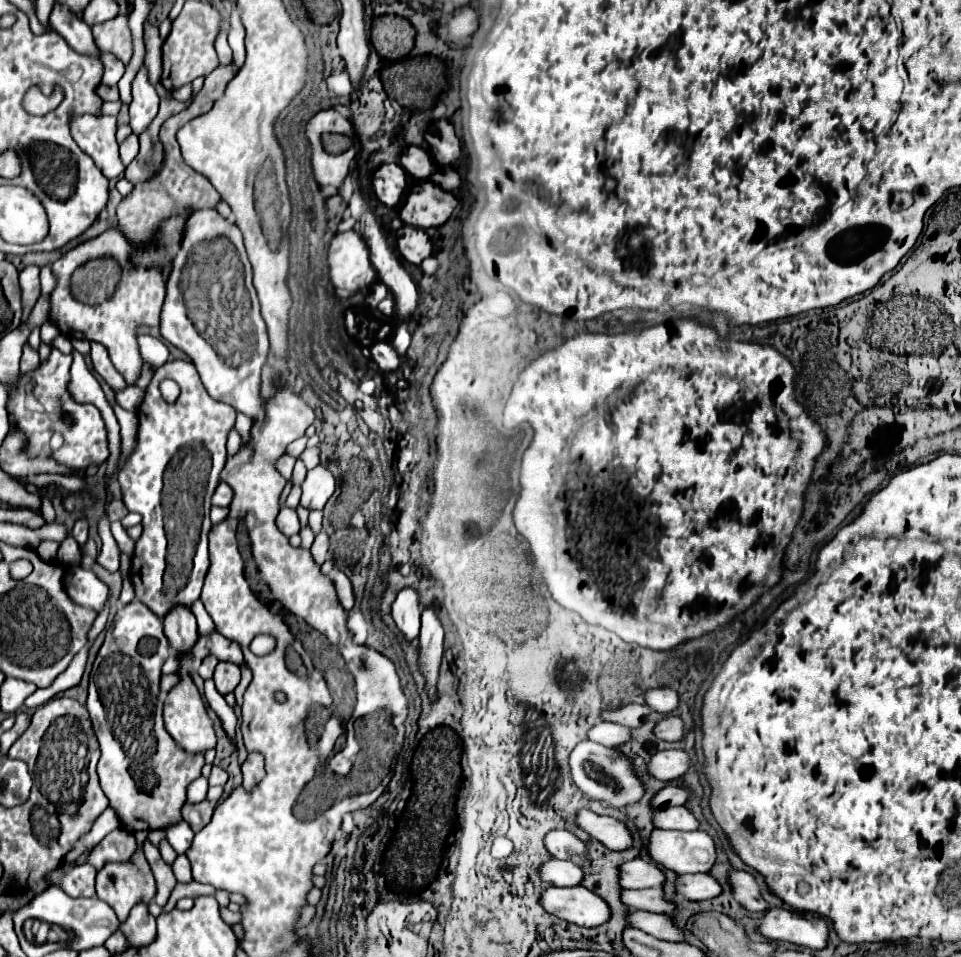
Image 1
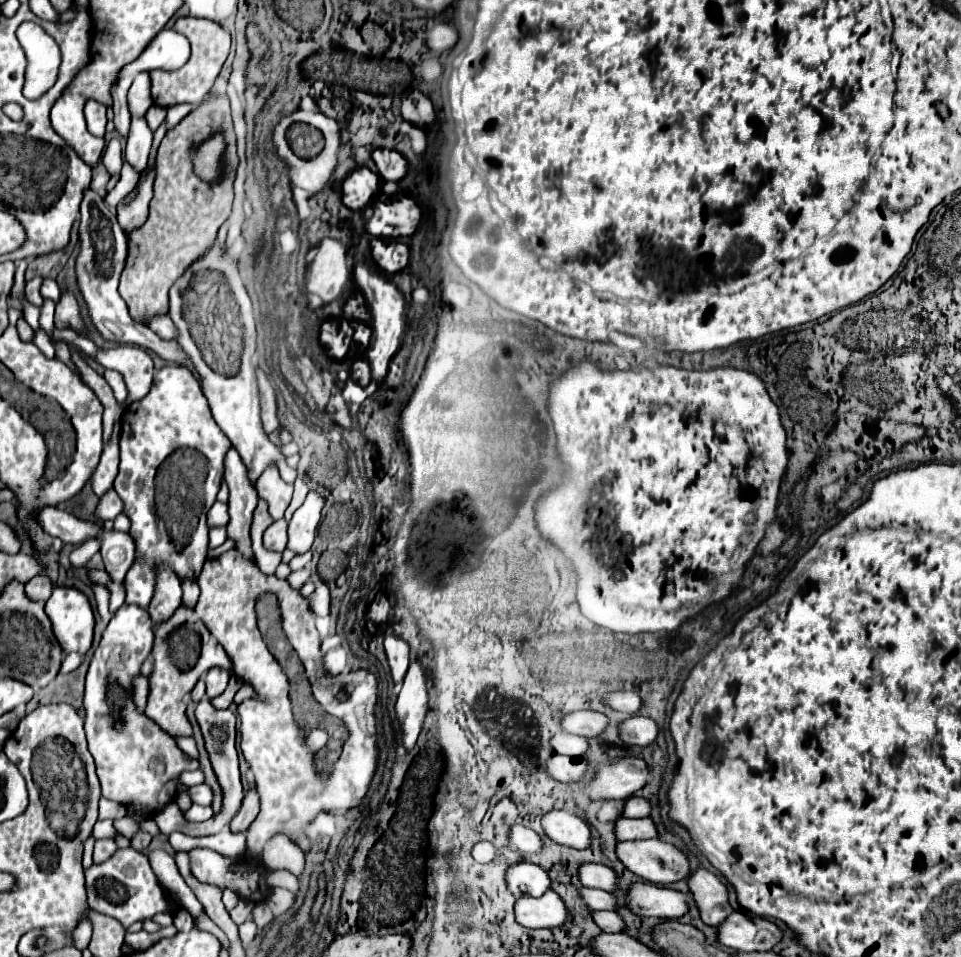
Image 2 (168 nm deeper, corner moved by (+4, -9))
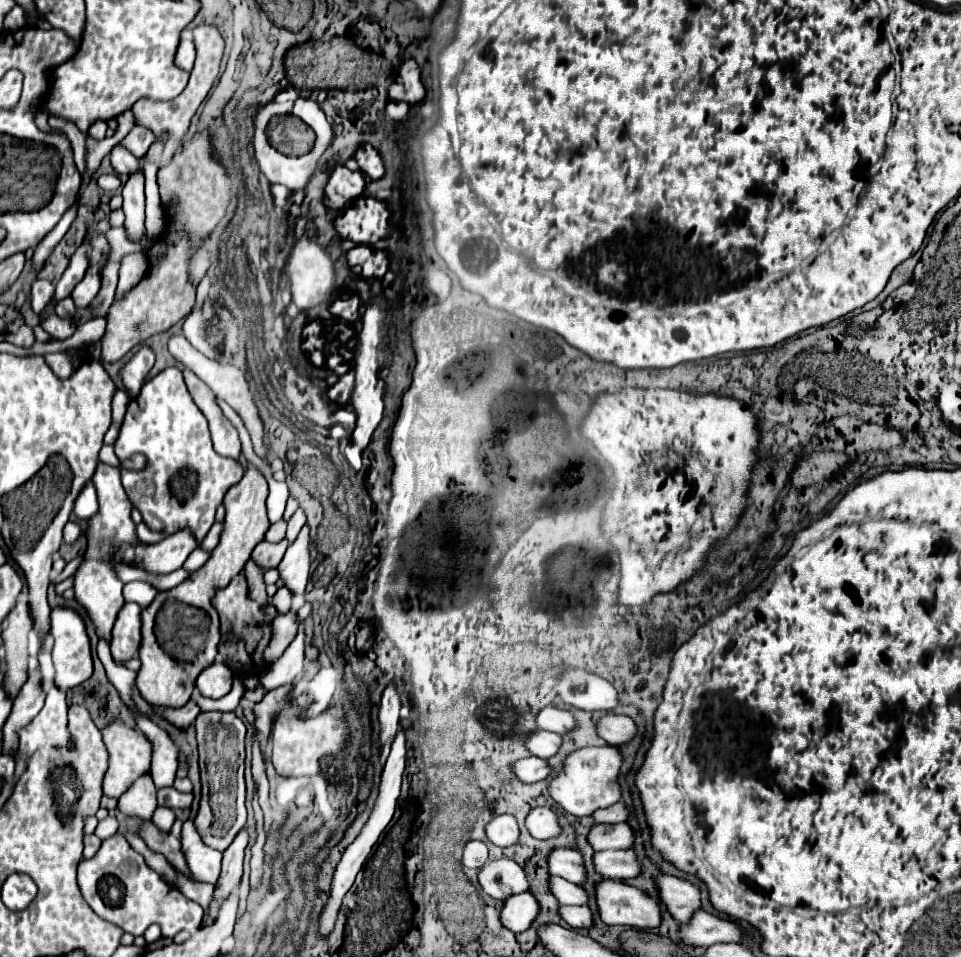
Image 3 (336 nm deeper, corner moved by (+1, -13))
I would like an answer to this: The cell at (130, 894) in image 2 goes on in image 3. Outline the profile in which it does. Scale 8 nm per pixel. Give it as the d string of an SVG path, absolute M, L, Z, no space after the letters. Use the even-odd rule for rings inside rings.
M121 833L105 839L93 859L83 859L79 863L77 883L85 901L99 917L119 925L135 937L143 935L151 923L161 925L163 937L175 937L181 929L193 933L201 925L201 905L187 899L177 887L169 885L153 869L149 869L145 859L133 851Z

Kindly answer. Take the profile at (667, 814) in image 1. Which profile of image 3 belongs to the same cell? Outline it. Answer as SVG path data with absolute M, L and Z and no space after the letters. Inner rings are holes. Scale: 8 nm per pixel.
M599 823L589 833L589 843L595 851L605 849L631 849L633 847L633 829L627 823Z

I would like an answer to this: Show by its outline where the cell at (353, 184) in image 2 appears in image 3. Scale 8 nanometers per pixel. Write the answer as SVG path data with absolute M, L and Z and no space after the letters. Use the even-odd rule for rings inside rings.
M335 167L329 175L325 187L325 205L333 211L343 211L347 203L359 199L365 193L365 177L361 171L351 171L347 167Z

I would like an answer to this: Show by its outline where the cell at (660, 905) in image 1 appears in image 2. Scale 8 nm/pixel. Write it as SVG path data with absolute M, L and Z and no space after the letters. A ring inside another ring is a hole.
M582 887L580 897L588 909L614 909L616 907L616 899L608 891Z

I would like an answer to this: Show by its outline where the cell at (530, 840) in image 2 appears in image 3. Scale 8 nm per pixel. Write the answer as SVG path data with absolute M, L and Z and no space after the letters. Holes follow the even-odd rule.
M499 815L499 817L491 819L491 823L485 827L485 831L487 831L489 841L497 847L511 847L519 841L519 827L517 827L513 815ZM503 821L507 821L505 827L503 827Z

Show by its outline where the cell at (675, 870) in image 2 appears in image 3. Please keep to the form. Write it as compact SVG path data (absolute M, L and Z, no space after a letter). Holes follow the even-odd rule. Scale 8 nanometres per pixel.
M635 849L627 851L599 851L593 857L597 873L605 879L633 879L643 873Z

